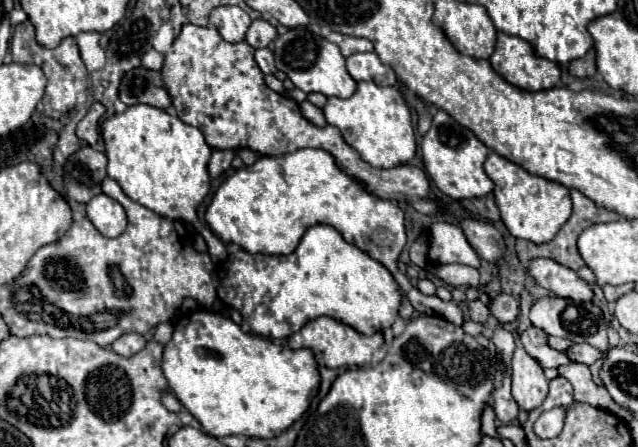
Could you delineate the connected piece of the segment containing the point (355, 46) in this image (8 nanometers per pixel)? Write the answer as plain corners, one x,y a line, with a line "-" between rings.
331,32
327,36
327,40
335,42
345,58
351,56
351,54
357,54
357,52
373,52
373,44
367,38
355,38
355,36
345,36
345,34

